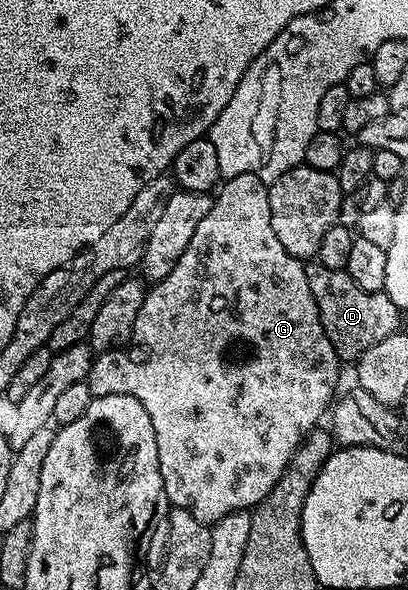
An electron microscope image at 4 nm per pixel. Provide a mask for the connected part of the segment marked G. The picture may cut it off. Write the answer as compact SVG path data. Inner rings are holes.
M251 172L229 177L217 189L213 202L212 210L208 210L208 214L200 218L200 226L196 226L196 234L192 234L192 242L188 242L188 250L180 254L180 262L176 262L172 274L157 281L147 291L144 306L140 306L140 314L136 314L136 326L130 339L121 350L95 355L88 377L94 397L124 394L136 398L144 406L144 410L148 410L148 418L152 418L152 430L156 430L160 478L164 478L167 501L175 508L188 510L192 518L200 518L200 522L211 526L233 512L252 510L268 495L272 486L280 482L282 472L288 466L294 451L302 445L302 439L319 427L321 420L318 419L321 416L323 419L333 405L336 399L334 387L338 384L340 367L336 350L320 322L316 298L312 298L312 290L308 290L306 264L299 257L288 254L288 250L284 250L284 242L276 238L276 230L272 230L270 189L267 181ZM234 340L254 340L254 360L250 360L246 368L242 368L242 364L234 368L234 360L226 360L226 356L222 356L222 352L226 352L226 344L234 344Z

